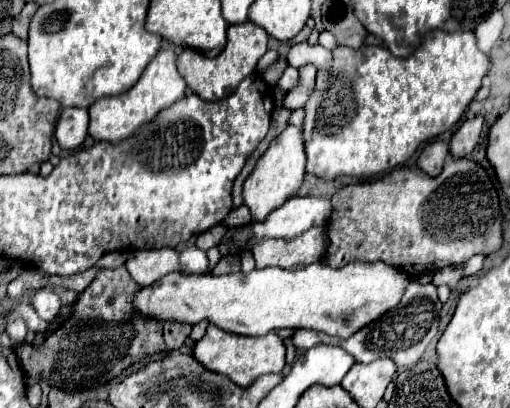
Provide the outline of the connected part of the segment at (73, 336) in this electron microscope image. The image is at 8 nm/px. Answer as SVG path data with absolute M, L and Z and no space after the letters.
M124 266L116 270L100 270L92 284L82 294L78 294L72 316L56 332L46 336L44 344L22 344L16 348L26 384L30 386L46 380L50 386L66 392L90 390L108 384L132 364L152 356L154 344L156 352L172 352L180 348L192 326L178 322L158 322L134 314L130 298L138 290L140 286L132 282Z

